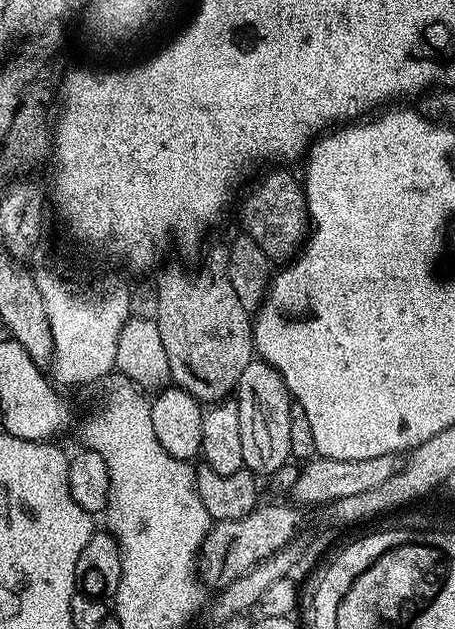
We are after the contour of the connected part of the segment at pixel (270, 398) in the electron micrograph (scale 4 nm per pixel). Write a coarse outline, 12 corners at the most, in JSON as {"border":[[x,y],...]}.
{"border":[[253,359],[234,399],[244,468],[289,464],[292,392]]}

